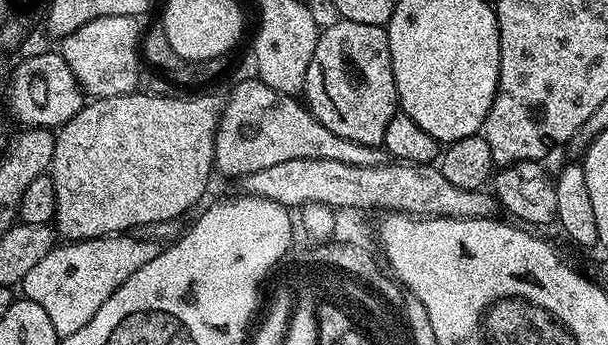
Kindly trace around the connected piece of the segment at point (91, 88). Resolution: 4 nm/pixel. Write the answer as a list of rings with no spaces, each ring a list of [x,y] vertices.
[[[101,17],[84,23],[72,35],[61,38],[62,58],[72,67],[72,75],[82,84],[83,94],[91,98],[119,97],[135,92],[140,66],[140,24],[136,17]]]

